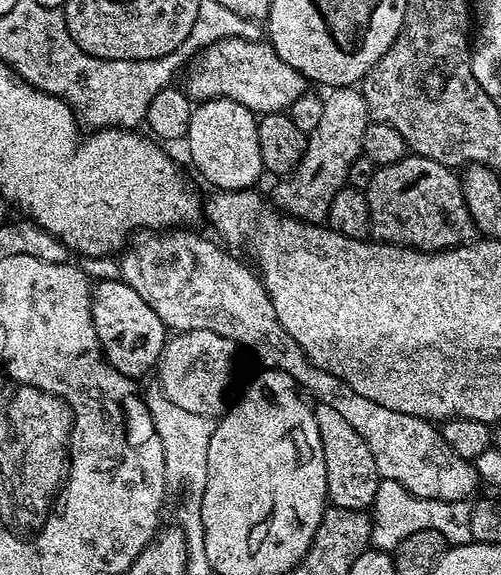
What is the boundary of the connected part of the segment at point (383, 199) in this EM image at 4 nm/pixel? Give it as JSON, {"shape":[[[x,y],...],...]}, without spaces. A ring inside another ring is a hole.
{"shape":[[[406,156],[398,164],[379,167],[366,193],[370,204],[370,234],[381,244],[435,252],[451,250],[473,237],[474,223],[462,196],[459,177],[434,160]]]}

